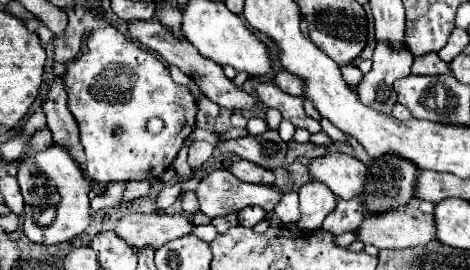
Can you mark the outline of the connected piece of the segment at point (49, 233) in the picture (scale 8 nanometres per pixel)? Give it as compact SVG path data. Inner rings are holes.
M52 143L48 149L34 155L34 159L18 161L18 185L24 197L22 229L30 241L62 243L80 235L90 223L90 187L84 169L64 151Z

